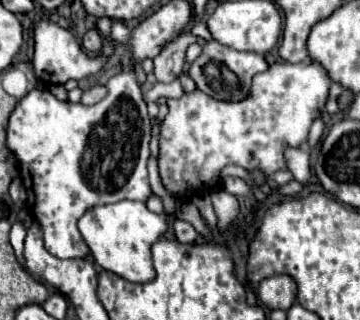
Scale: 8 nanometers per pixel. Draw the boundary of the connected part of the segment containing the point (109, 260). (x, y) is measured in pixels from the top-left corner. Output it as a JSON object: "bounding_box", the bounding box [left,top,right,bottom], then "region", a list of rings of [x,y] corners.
{"bounding_box":[79,199,167,283],"region":[[[127,199],[103,207],[93,207],[79,221],[79,231],[89,245],[95,263],[101,269],[111,271],[131,283],[147,283],[155,279],[151,247],[167,233],[167,227],[167,215],[151,213],[145,203]]]}

